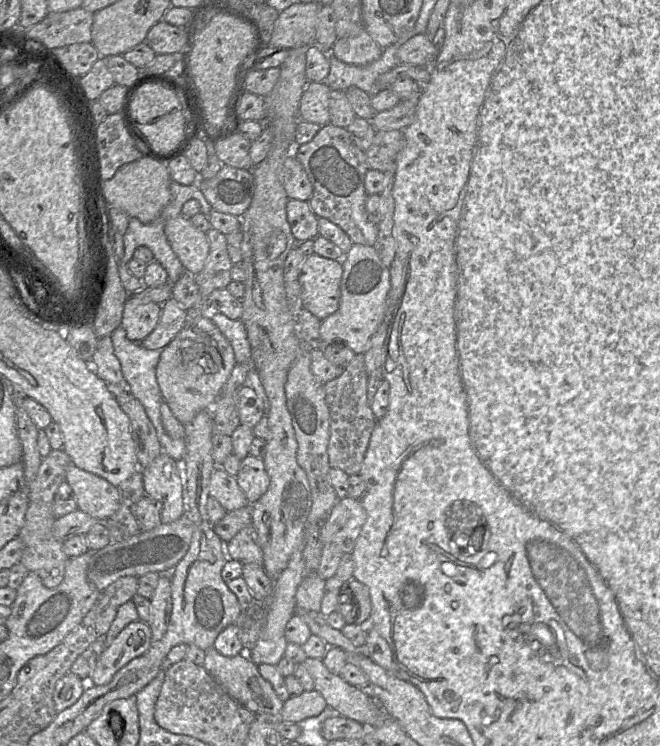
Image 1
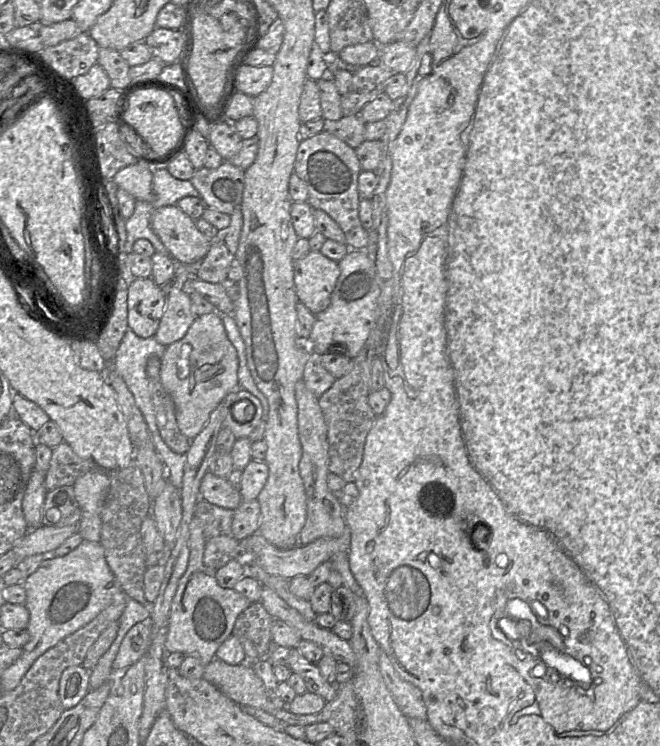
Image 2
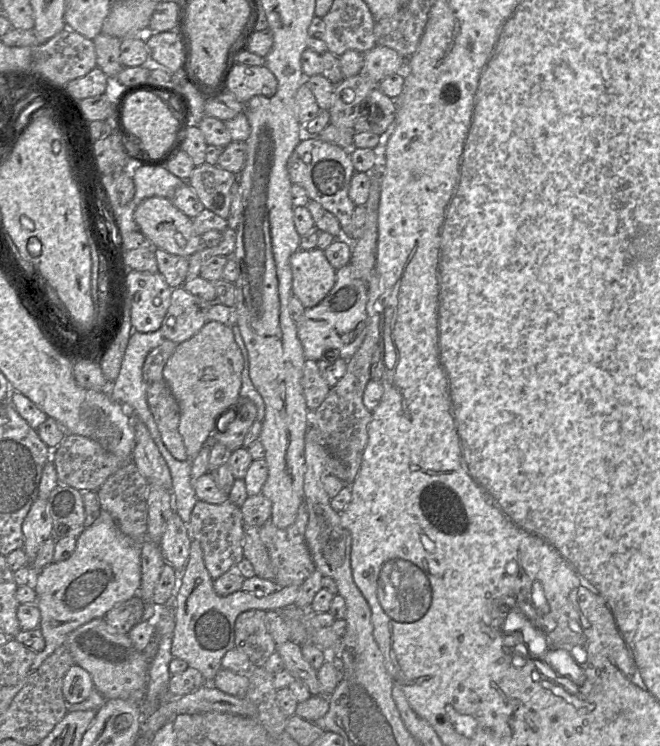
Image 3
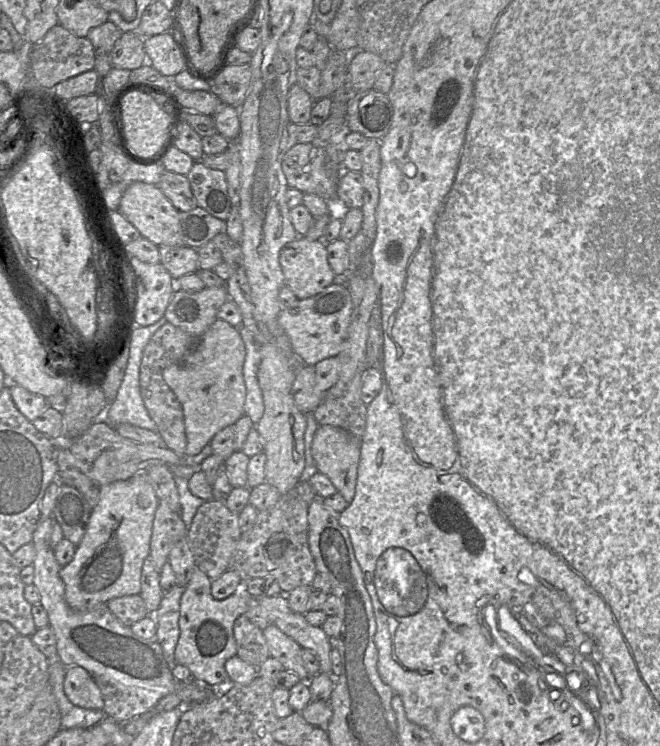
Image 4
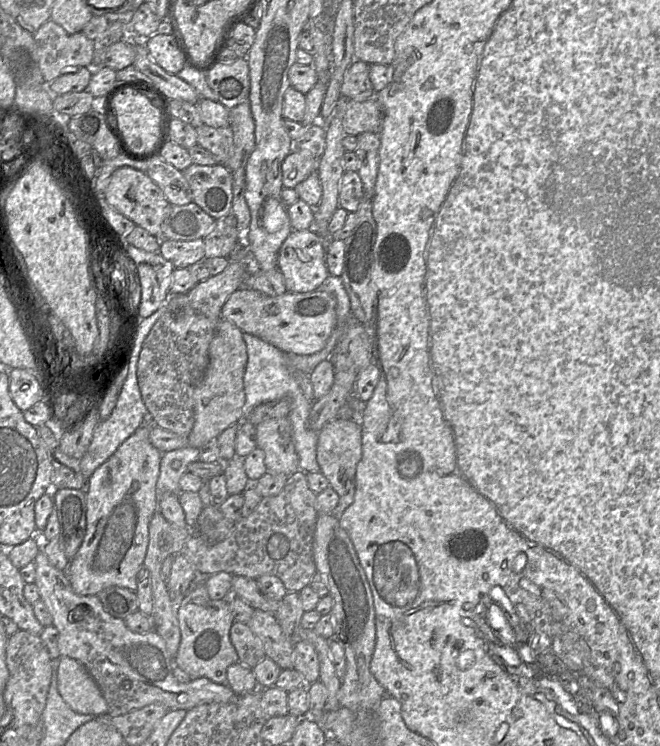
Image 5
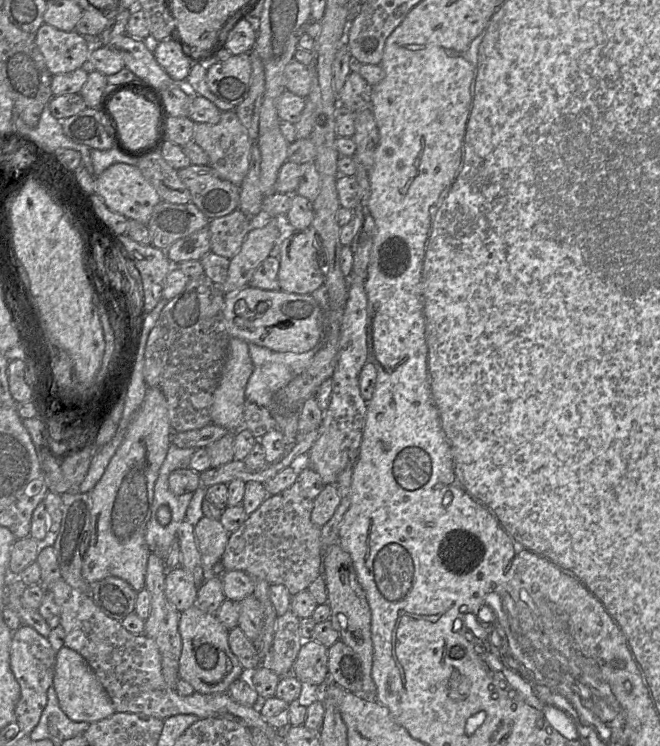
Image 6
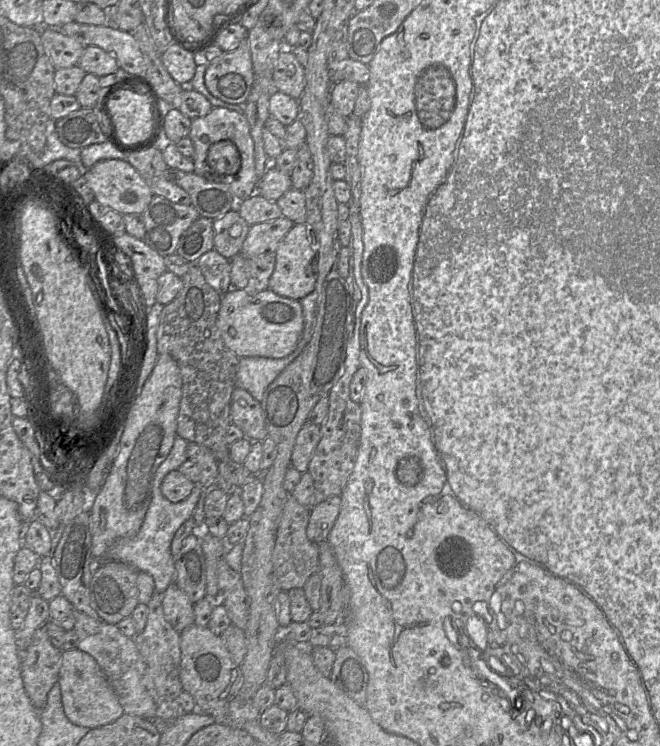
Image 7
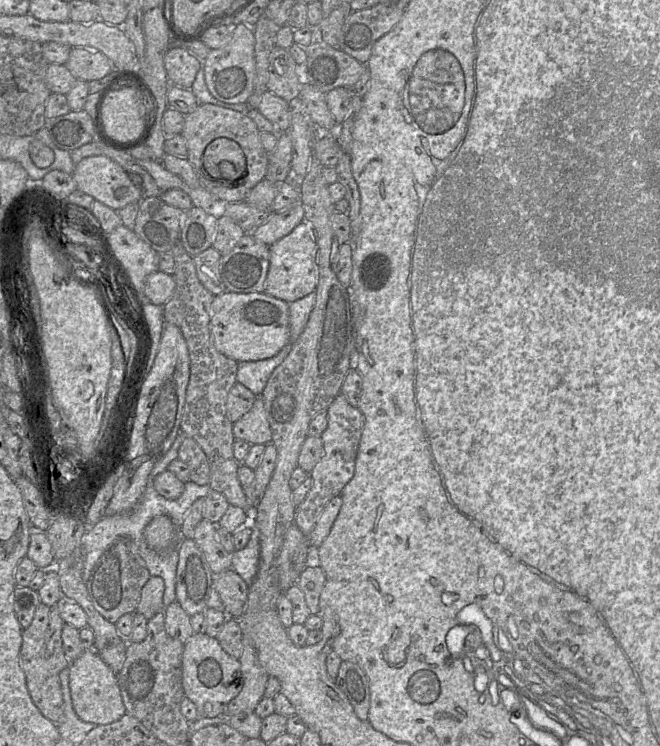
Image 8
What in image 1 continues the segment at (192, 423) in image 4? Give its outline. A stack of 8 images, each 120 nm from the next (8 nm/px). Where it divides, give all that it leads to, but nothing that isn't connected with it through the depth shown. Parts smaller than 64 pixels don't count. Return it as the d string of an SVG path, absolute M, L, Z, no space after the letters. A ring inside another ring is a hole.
M210 314L187 324L164 348L157 365L156 380L163 400L169 405L173 415L181 424L187 425L200 411L213 408L236 363L231 343L214 324Z

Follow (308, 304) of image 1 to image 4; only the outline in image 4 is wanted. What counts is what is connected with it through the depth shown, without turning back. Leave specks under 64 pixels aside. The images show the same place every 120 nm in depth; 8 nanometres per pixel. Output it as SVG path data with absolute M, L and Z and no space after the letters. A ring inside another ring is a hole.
M299 236L280 251L280 265L288 286L298 299L310 298L334 283L326 243Z

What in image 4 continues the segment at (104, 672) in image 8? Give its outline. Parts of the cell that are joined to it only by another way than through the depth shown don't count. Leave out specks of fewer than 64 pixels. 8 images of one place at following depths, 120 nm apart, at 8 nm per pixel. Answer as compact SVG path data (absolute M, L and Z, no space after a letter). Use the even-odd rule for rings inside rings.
M78 665L67 667L63 687L72 704L85 709L104 708L99 687L83 667Z

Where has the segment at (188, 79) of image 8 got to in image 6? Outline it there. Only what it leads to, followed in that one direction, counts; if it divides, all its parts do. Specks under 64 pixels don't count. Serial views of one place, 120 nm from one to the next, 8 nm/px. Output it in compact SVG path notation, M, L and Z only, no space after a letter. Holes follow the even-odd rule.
M168 38L152 42L152 52L157 63L176 83L183 83L192 64L181 52L180 47Z

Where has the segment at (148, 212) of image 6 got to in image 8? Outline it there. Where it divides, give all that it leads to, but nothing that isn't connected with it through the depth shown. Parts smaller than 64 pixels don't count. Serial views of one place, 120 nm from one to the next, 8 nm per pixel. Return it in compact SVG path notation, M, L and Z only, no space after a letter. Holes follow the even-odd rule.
M105 155L84 158L75 165L72 177L77 190L117 212L143 199L127 172Z

